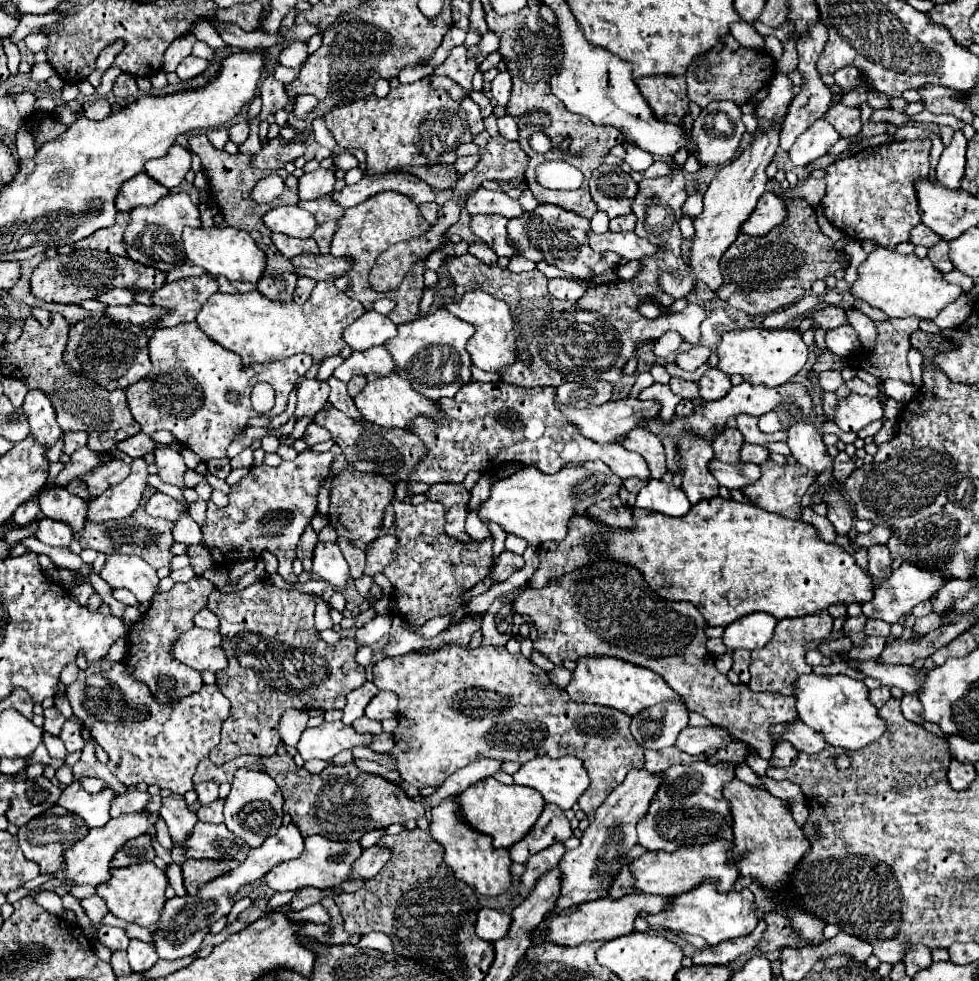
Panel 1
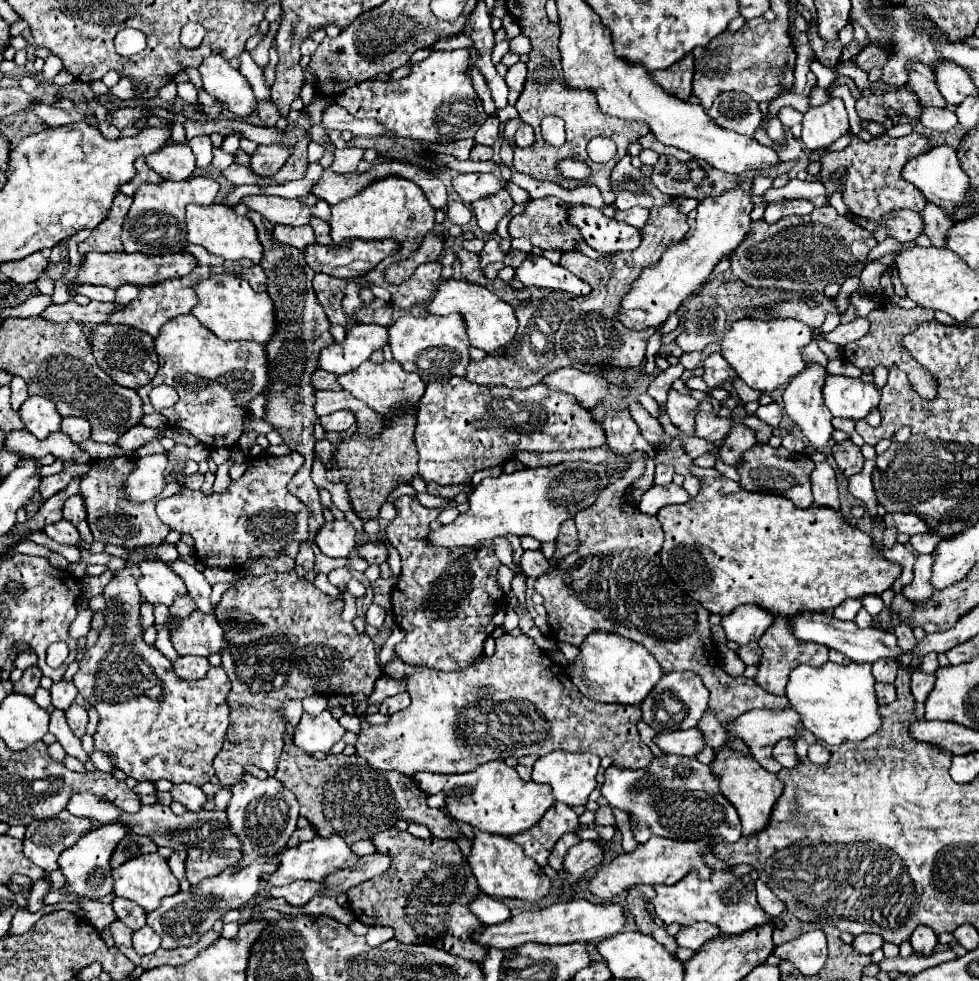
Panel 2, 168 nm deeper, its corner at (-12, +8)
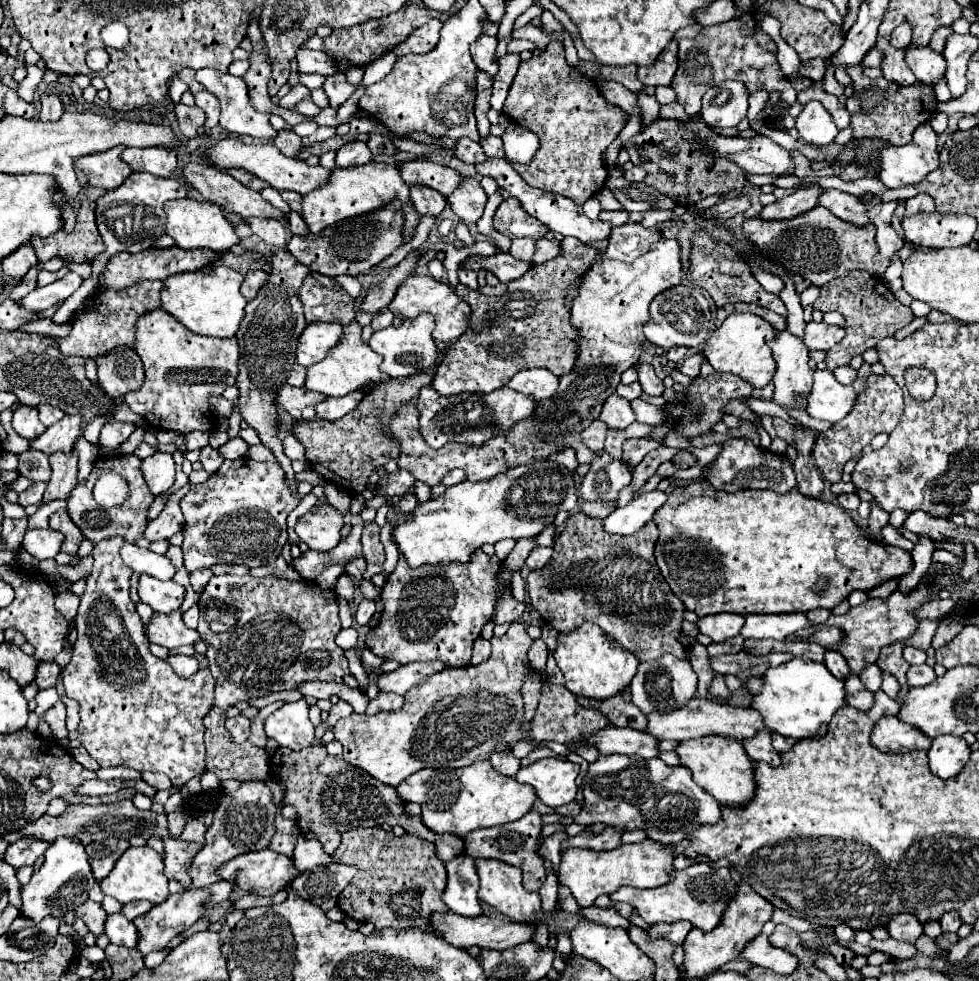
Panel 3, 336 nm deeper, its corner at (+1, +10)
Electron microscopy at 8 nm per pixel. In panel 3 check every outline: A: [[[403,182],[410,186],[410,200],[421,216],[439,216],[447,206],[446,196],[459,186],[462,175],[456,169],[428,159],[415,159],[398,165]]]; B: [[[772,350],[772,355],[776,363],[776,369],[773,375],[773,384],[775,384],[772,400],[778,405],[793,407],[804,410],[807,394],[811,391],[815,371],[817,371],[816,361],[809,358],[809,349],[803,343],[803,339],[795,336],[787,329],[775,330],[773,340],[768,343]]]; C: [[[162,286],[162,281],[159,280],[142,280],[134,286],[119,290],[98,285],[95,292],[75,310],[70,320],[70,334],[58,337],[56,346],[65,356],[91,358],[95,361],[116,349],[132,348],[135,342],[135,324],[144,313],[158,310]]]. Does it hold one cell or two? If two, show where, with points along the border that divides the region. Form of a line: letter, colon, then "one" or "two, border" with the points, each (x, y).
A: two, border (410, 187), (412, 185), (431, 187), (445, 196)
B: one
C: one

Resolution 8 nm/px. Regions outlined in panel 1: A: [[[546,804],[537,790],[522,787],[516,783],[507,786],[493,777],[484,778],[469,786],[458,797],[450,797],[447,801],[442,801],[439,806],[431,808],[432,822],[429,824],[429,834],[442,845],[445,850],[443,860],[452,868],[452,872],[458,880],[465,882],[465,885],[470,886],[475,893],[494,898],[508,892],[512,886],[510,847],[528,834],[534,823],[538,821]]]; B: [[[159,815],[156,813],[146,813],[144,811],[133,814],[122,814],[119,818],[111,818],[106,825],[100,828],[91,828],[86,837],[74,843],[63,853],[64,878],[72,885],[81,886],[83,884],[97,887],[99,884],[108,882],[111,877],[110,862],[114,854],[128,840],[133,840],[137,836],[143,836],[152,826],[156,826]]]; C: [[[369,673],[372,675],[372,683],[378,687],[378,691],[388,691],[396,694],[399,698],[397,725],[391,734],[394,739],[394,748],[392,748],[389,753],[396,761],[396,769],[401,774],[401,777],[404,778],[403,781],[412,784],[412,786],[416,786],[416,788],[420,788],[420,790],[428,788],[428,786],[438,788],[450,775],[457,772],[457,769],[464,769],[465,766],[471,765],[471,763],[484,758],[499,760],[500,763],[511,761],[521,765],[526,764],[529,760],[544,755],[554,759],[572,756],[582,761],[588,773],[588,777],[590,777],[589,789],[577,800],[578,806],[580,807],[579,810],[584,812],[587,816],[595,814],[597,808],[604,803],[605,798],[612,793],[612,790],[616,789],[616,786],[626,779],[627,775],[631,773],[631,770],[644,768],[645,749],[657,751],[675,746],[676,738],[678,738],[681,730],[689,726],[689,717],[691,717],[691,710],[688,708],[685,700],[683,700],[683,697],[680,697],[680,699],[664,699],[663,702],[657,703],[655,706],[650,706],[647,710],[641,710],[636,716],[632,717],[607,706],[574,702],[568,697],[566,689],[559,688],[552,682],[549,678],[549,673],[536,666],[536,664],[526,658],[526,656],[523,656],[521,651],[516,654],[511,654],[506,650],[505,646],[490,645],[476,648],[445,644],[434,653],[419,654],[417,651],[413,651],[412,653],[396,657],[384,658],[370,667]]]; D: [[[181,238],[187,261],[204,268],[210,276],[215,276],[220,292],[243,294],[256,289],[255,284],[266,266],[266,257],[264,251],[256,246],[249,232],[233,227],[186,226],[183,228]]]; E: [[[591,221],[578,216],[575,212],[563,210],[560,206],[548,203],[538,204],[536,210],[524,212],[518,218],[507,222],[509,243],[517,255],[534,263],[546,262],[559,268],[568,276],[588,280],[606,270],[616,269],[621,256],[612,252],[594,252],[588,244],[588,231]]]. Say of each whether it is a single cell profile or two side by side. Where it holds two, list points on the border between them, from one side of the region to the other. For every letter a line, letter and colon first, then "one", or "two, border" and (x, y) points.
A: two, border (458, 797), (457, 814), (459, 817), (477, 831), (487, 835), (497, 848), (508, 849)
B: one
C: two, border (631, 717), (629, 723), (630, 733), (645, 748)
D: two, border (216, 277), (222, 275), (232, 280), (250, 281), (254, 285)
E: one

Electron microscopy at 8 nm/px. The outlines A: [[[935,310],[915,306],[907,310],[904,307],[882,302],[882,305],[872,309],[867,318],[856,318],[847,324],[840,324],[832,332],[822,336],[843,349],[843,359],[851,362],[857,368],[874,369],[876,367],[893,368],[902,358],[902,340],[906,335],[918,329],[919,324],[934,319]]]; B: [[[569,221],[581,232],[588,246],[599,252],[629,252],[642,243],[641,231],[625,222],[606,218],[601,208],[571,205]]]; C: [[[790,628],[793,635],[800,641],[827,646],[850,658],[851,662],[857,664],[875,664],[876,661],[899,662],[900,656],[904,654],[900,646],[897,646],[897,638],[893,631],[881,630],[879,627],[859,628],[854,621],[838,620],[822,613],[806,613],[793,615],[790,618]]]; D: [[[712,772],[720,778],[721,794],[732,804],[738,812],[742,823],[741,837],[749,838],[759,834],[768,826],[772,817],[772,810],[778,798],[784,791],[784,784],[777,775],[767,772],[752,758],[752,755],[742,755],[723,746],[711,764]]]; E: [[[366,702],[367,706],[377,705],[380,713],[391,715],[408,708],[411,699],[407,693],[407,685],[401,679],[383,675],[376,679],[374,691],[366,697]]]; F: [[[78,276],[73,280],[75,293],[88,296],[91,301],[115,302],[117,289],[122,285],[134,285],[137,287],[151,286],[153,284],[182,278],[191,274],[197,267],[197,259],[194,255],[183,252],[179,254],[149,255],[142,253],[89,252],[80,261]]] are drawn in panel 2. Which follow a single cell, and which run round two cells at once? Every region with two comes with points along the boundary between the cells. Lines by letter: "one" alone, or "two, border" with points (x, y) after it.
A: two, border (867, 318), (869, 324), (868, 331), (859, 339), (842, 347)
B: one
C: one
D: one
E: two, border (406, 691), (389, 695), (378, 706)
F: two, border (73, 285), (77, 282), (82, 282), (84, 284), (107, 285), (116, 289)

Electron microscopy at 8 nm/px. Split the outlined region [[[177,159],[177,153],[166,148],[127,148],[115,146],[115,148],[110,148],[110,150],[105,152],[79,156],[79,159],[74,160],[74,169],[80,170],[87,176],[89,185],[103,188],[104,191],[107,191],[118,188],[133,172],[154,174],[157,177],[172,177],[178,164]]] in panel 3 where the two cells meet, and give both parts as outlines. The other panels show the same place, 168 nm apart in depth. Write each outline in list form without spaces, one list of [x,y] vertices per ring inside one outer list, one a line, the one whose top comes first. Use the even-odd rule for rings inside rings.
[[[115,146],[105,152],[79,156],[74,160],[74,169],[87,176],[89,185],[103,188],[104,191],[118,188],[133,173],[133,170],[121,160],[124,146]]]
[[[127,148],[121,154],[121,160],[133,170],[154,174],[157,177],[172,177],[176,170],[178,156],[166,148]]]

